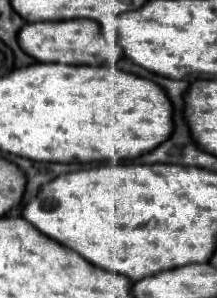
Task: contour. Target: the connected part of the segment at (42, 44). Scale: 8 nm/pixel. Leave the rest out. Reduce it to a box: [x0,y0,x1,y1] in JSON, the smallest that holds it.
[18,19,122,65]

